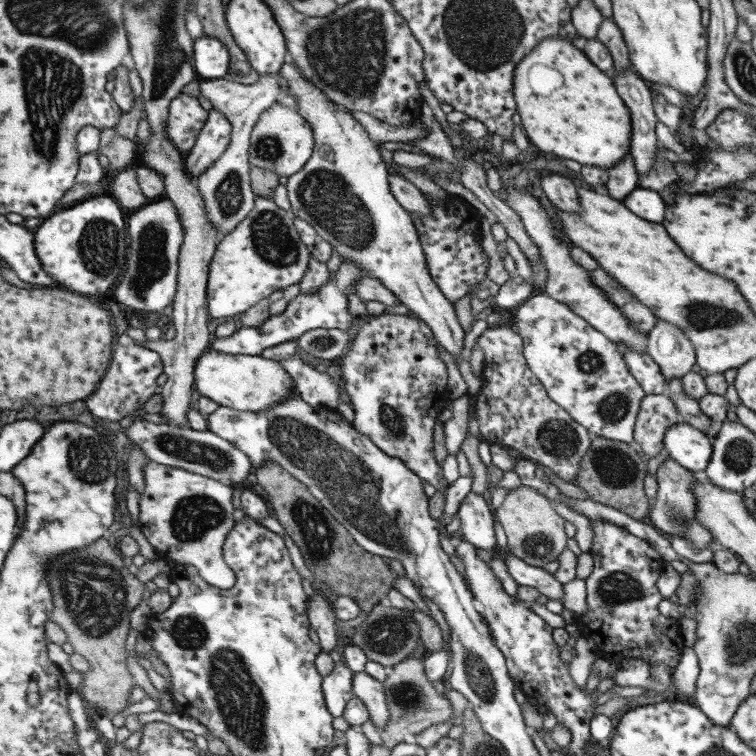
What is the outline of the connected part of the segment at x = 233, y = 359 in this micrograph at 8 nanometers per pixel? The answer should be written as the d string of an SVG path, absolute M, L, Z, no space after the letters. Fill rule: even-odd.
M210 347L196 360L193 374L200 396L215 401L219 407L237 411L259 412L272 408L288 398L294 388L292 378L277 361L261 355L223 354Z

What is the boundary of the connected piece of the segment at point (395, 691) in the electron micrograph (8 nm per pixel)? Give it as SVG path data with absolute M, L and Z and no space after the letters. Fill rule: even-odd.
M408 657L387 669L386 677L382 680L382 689L386 700L388 719L379 731L381 745L391 750L403 740L405 734L419 734L428 726L453 720L454 716L450 702L443 695L441 686L430 682L423 671L423 659Z

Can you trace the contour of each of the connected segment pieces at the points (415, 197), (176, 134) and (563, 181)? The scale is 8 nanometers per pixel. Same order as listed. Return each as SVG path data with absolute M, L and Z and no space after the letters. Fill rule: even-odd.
M388 173L389 188L393 198L407 211L432 216L432 206L424 199L419 190L403 176Z
M179 93L171 100L164 131L169 144L173 144L179 154L185 155L193 148L207 115L195 97Z
M544 173L540 180L540 186L546 198L558 210L566 213L576 213L579 210L579 199L571 179Z

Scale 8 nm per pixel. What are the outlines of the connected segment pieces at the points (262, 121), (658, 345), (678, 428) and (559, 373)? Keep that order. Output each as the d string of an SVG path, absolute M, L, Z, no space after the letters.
M273 103L259 114L250 132L248 163L260 169L274 172L278 177L297 172L311 156L313 134L309 123L291 108Z
M656 318L645 343L646 353L660 368L666 381L682 377L696 364L696 356L687 337L675 325L664 320Z
M673 423L664 434L664 452L687 470L702 473L711 456L711 438L685 423Z
M546 293L530 296L516 308L513 328L522 340L522 355L527 368L543 385L546 395L558 404L576 423L584 426L595 436L632 444L634 420L644 391L630 375L615 343L591 328L582 318L571 312L567 305L553 300Z

